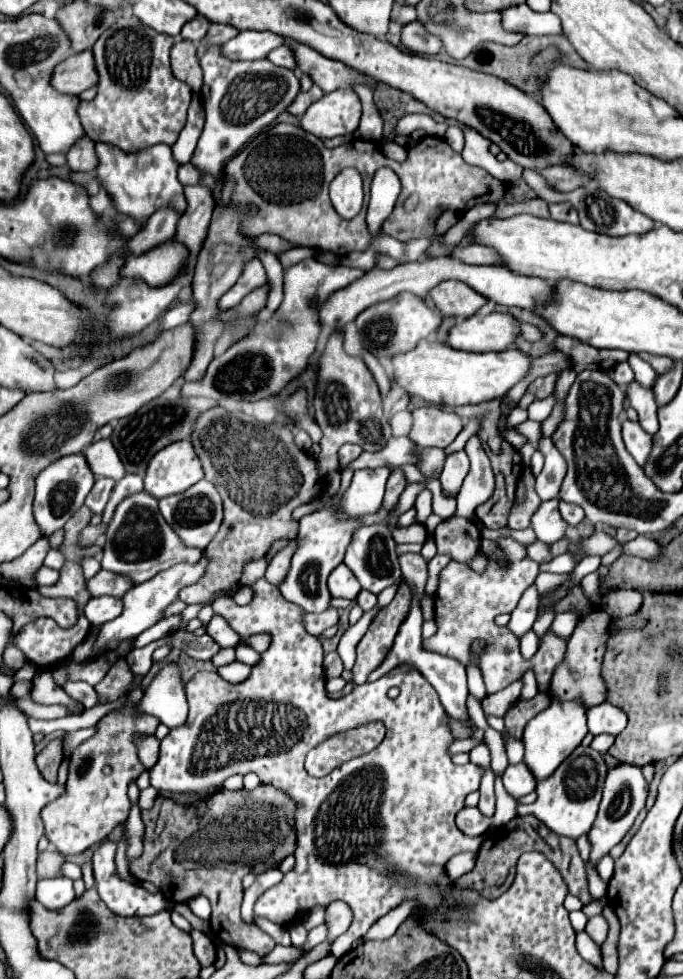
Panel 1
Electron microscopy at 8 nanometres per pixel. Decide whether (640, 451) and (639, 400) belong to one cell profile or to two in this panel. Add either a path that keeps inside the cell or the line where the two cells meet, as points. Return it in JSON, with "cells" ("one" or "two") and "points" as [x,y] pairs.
{"cells":"two","points":[[639,422],[641,424],[641,427],[645,431],[647,431],[647,433],[653,435]]}

